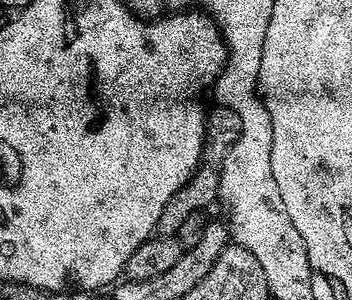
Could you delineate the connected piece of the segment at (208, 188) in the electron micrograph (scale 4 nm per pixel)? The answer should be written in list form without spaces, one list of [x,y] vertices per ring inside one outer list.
[[[215,106],[215,109],[208,111],[205,116],[205,127],[203,129],[203,152],[198,167],[191,173],[181,190],[165,202],[165,210],[161,210],[159,227],[157,229],[160,236],[174,236],[181,230],[181,222],[189,218],[189,214],[203,212],[212,203],[219,199],[219,169],[223,166],[223,159],[227,156],[227,151],[235,145],[237,138],[241,134],[241,118],[233,110],[222,106]]]

